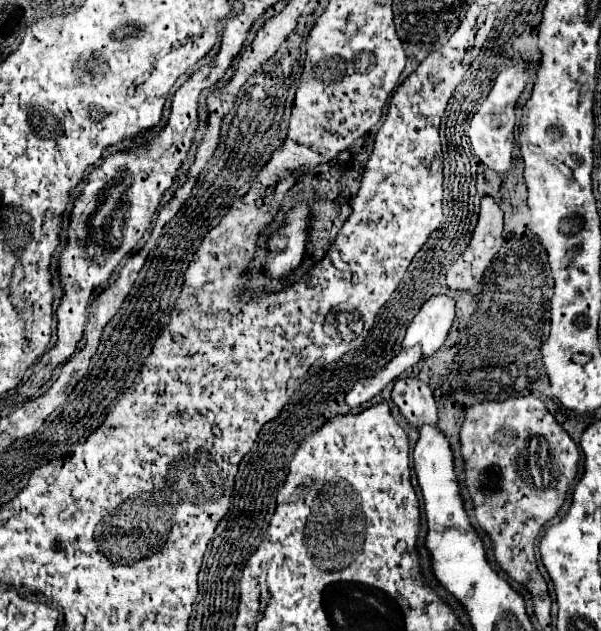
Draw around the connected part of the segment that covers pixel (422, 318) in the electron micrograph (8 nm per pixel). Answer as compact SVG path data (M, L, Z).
M449 294L431 296L409 324L403 346L421 344L423 356L431 356L435 350L443 346L447 332L453 324L453 318L455 318L453 296Z

